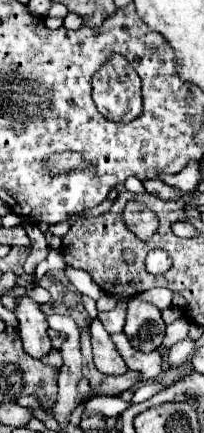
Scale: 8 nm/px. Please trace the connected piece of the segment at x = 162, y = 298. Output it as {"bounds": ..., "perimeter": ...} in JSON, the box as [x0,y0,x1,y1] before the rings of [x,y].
{"bounds":[140,289,172,311],"perimeter":[[[152,289],[152,291],[146,291],[144,295],[140,295],[144,301],[150,301],[154,303],[160,311],[172,307],[172,293],[168,289]]]}

